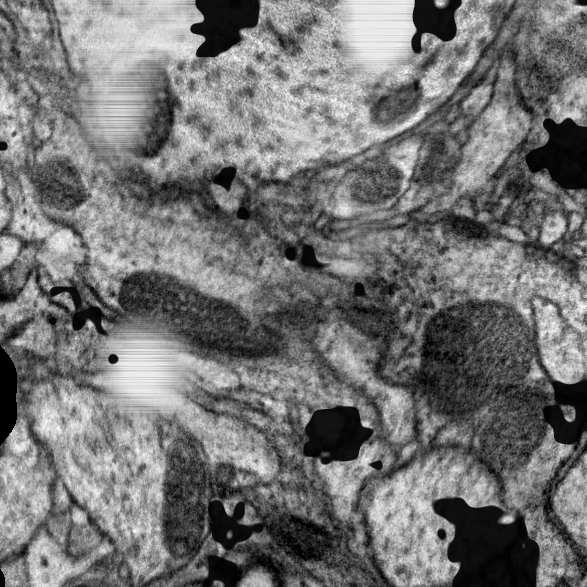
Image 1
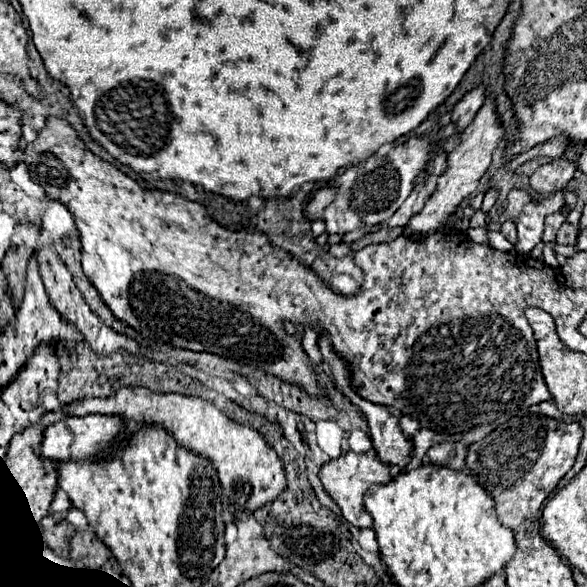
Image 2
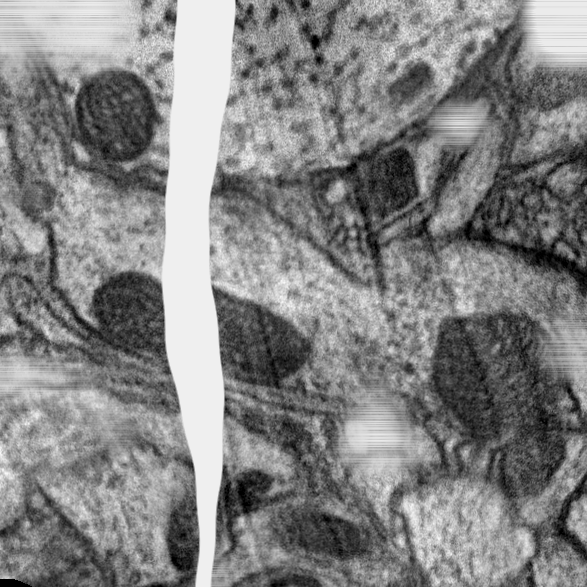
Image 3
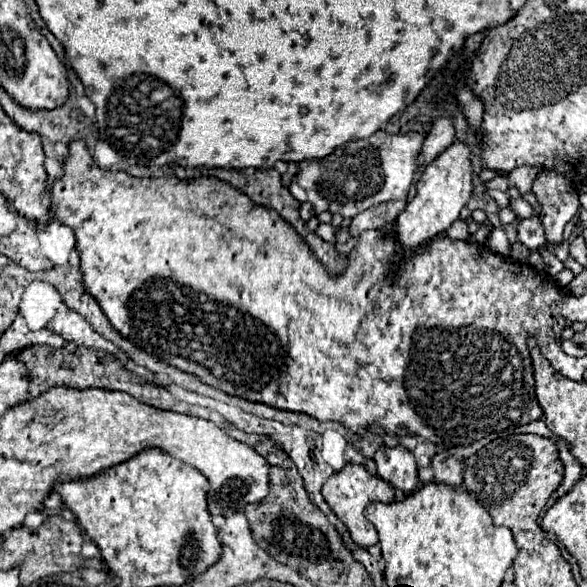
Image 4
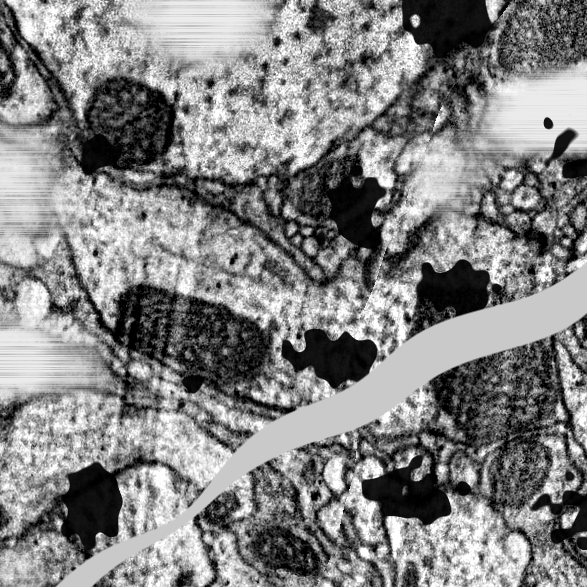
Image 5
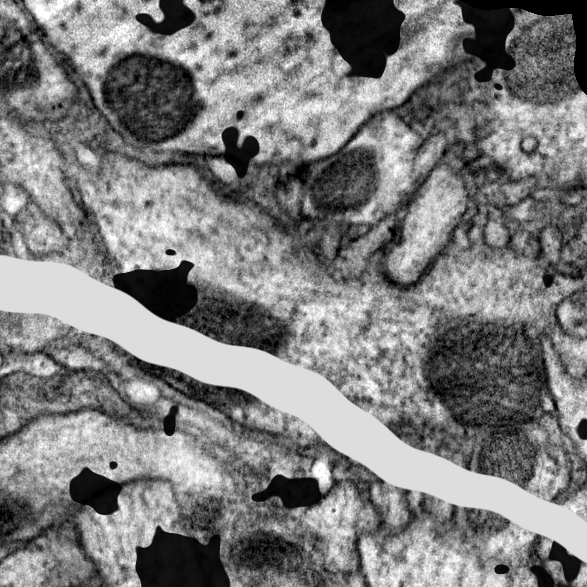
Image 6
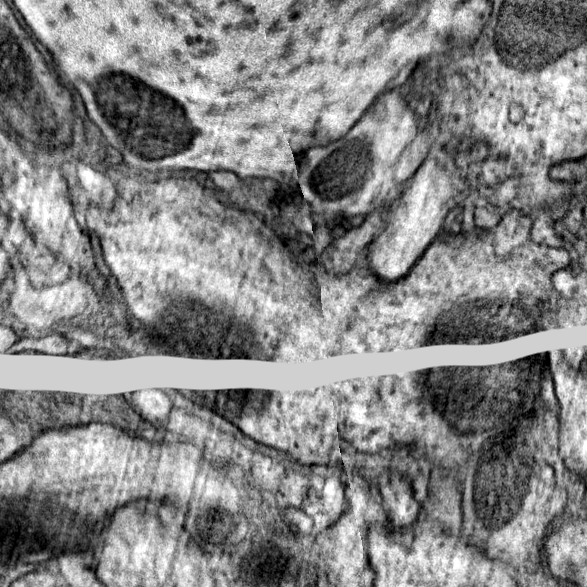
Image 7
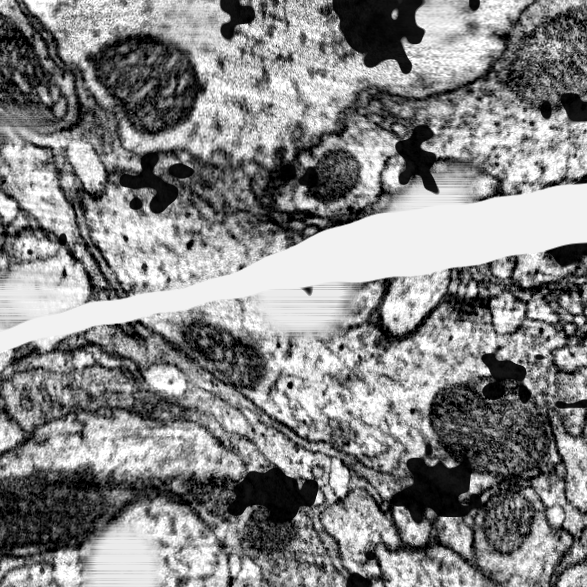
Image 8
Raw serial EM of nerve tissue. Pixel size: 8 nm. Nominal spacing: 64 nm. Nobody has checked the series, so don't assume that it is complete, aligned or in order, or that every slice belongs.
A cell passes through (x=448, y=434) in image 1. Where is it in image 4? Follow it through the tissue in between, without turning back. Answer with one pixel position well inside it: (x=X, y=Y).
(x=447, y=469)

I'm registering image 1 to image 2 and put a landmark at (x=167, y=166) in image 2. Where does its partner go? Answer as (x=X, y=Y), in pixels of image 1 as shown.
(x=173, y=159)

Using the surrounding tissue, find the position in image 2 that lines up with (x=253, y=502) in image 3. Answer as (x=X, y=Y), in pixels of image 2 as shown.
(x=238, y=512)

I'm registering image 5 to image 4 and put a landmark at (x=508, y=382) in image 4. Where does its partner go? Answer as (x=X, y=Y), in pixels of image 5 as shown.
(x=529, y=376)

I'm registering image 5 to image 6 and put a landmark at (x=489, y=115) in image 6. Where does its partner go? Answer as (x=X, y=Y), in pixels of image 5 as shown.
(x=482, y=93)

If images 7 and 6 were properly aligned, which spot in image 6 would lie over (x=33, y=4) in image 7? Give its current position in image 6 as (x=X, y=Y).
(x=44, y=8)

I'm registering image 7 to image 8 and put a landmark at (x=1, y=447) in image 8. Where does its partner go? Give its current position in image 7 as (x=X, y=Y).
(x=1, y=457)

